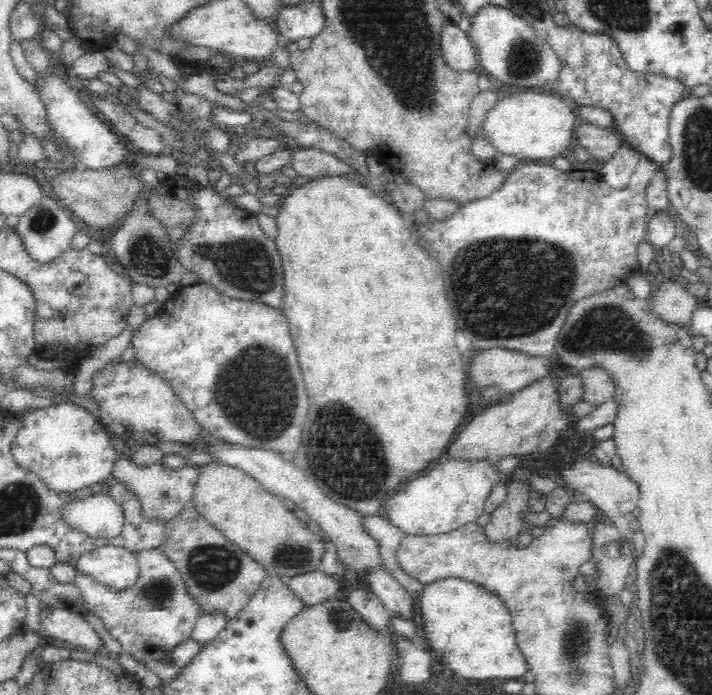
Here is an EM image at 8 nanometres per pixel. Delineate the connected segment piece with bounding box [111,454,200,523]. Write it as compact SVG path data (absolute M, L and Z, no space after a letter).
M119 454L114 467L112 468L112 480L130 483L132 489L138 493L138 497L142 499L142 507L144 513L148 517L158 517L164 523L177 513L177 510L191 500L196 488L196 482L200 478L200 467L198 465L187 464L180 470L170 470L163 464L154 464L154 466L136 466L133 461Z

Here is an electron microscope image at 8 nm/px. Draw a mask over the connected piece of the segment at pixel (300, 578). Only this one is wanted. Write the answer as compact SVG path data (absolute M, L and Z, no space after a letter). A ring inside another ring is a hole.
M321 568L298 574L290 578L287 584L303 600L305 607L328 601L343 592L341 580L334 575L326 574Z

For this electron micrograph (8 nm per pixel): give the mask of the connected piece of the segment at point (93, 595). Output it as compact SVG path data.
M161 547L136 551L135 557L141 567L138 580L124 590L111 590L82 572L77 572L75 586L82 594L86 608L103 621L110 636L130 657L144 665L162 660L171 663L172 650L191 638L203 606L188 591L176 563L163 553Z

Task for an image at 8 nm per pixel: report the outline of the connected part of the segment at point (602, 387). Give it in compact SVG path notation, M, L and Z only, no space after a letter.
M592 365L577 372L584 386L584 398L582 400L594 403L598 406L614 396L615 381L610 372L600 365Z

